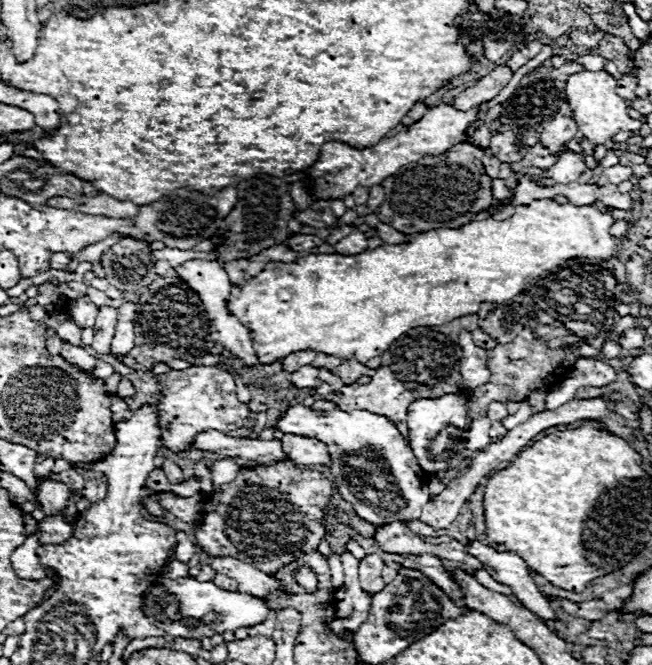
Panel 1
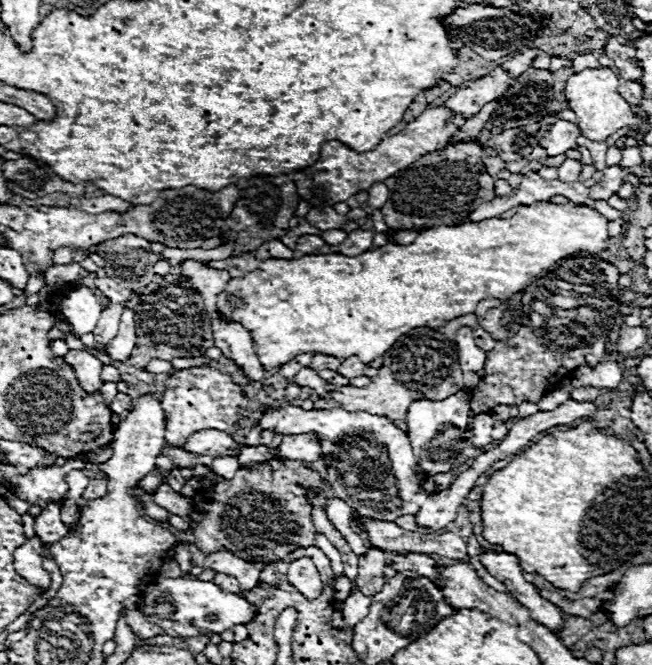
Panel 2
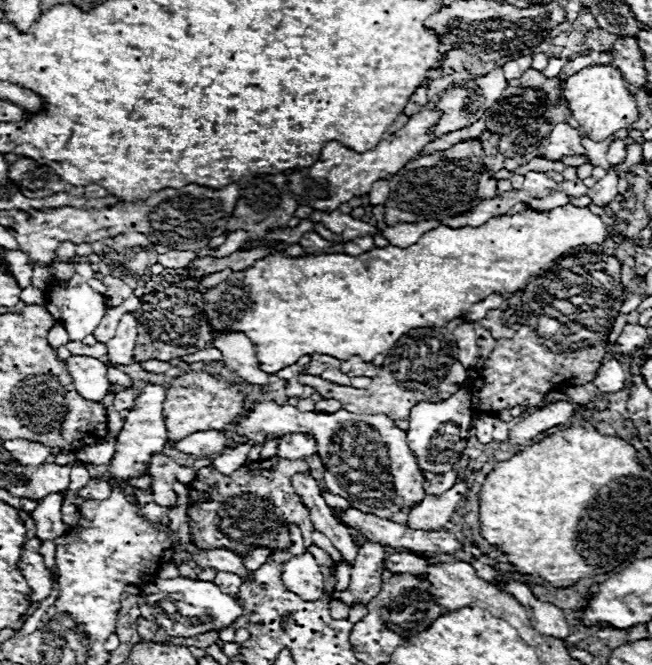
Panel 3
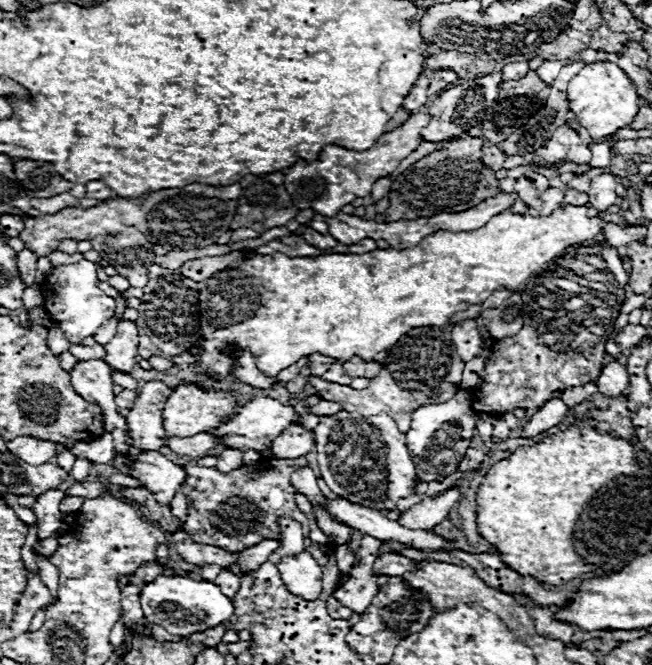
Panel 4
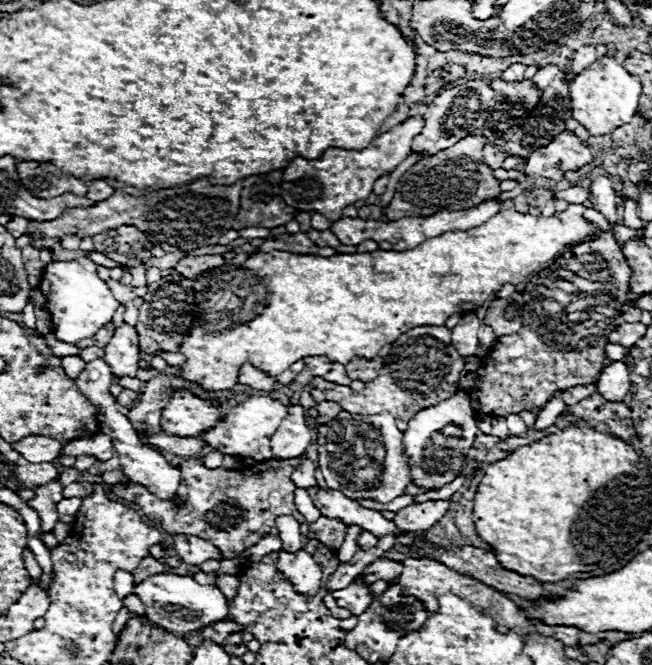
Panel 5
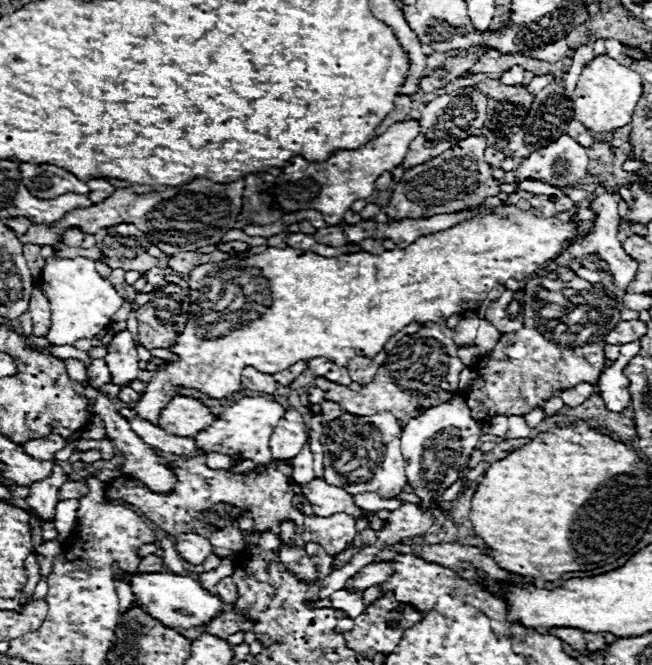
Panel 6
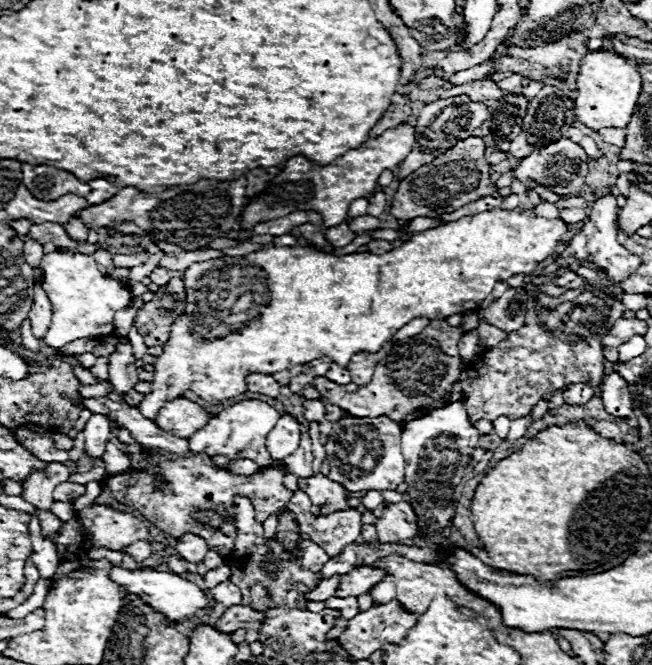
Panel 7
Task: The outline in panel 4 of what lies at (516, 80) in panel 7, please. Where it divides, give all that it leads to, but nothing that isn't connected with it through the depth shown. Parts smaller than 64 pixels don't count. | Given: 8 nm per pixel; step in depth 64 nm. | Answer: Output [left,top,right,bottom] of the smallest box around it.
[502,62,528,80]

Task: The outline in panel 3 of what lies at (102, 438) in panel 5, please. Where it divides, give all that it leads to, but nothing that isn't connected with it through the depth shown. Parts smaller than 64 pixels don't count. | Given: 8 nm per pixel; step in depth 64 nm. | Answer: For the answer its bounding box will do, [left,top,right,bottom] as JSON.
[76,436,116,464]

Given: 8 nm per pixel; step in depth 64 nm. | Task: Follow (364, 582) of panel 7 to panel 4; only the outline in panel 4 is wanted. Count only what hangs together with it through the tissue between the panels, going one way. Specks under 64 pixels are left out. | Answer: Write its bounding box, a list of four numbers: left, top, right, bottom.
[374,552,420,576]

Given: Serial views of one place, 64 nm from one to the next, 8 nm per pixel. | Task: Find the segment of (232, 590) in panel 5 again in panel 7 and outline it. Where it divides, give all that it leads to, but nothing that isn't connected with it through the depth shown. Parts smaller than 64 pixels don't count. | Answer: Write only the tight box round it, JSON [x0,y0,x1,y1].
[212,580,242,608]

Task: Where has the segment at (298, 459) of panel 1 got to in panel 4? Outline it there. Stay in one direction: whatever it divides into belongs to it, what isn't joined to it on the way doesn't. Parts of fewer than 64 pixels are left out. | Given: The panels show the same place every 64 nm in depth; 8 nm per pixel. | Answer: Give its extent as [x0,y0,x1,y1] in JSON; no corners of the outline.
[272,426,314,458]

